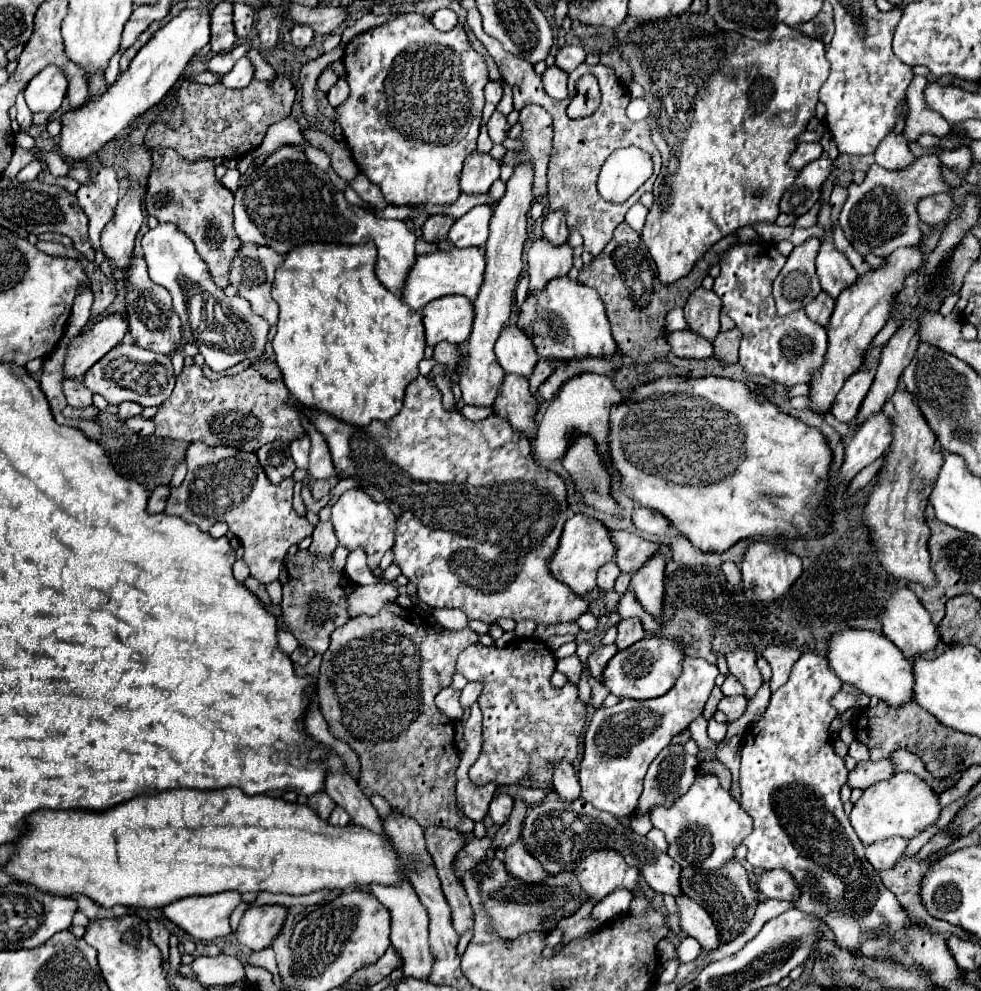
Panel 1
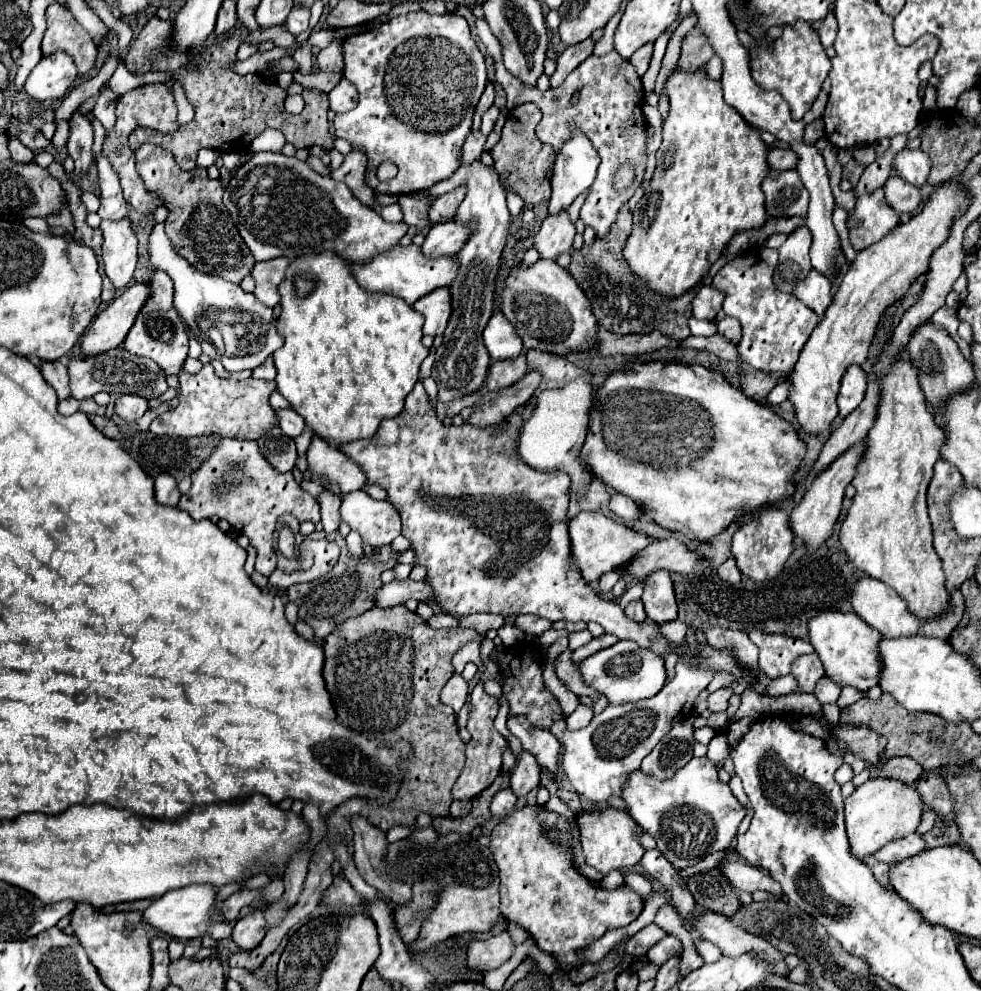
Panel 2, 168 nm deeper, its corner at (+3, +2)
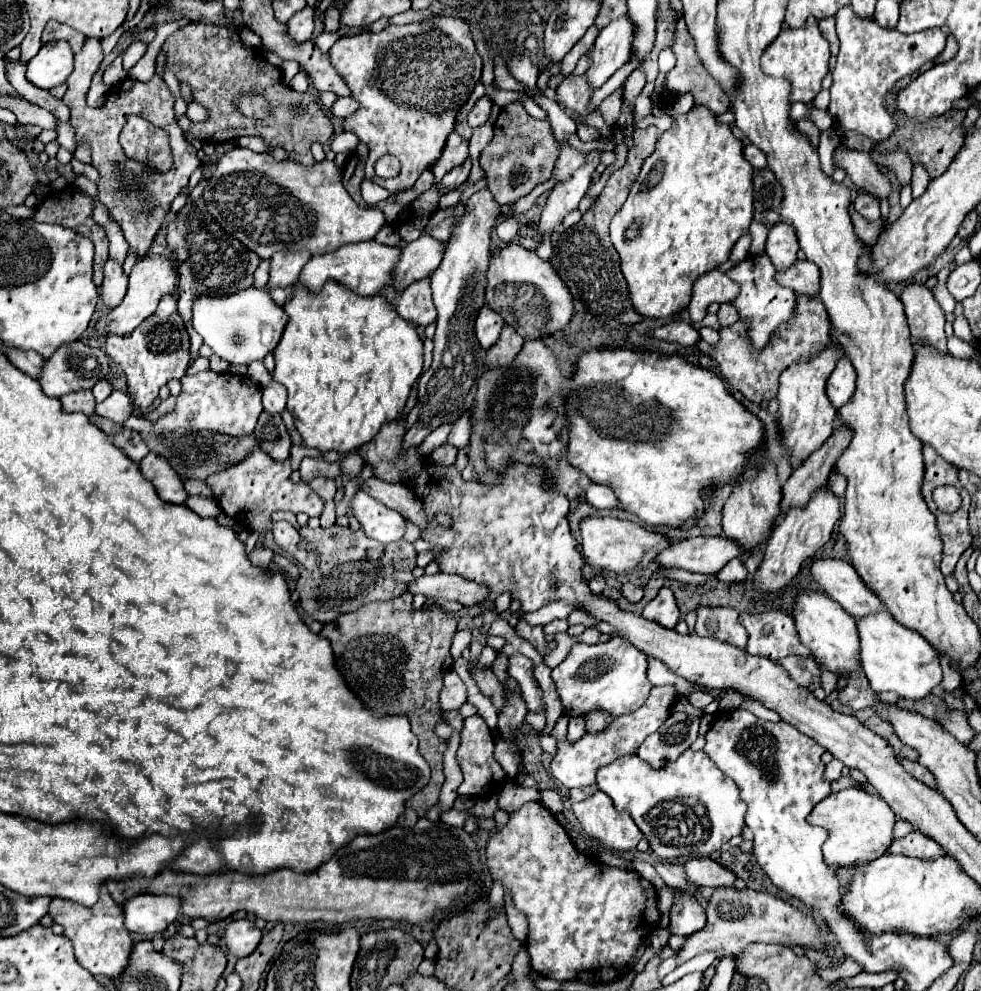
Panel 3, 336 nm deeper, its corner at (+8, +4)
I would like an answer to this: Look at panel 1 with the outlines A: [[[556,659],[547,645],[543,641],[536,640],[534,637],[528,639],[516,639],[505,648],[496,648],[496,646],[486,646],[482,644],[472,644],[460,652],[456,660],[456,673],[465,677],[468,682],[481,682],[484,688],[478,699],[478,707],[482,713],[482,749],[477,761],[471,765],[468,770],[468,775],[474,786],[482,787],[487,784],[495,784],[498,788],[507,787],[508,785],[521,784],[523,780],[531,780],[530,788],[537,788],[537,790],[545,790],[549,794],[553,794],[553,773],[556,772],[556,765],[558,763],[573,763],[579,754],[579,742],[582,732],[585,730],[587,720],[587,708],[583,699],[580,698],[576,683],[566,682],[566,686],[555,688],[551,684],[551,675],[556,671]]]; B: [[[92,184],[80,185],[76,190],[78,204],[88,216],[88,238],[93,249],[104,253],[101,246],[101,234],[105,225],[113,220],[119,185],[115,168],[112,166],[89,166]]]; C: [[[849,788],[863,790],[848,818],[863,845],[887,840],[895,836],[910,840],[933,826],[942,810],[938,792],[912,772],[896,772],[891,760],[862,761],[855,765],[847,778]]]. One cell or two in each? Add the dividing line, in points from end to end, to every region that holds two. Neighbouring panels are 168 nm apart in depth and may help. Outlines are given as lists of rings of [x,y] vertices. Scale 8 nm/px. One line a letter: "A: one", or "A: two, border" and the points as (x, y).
A: one
B: one
C: two, border (893, 772), (886, 779), (877, 781), (863, 790)

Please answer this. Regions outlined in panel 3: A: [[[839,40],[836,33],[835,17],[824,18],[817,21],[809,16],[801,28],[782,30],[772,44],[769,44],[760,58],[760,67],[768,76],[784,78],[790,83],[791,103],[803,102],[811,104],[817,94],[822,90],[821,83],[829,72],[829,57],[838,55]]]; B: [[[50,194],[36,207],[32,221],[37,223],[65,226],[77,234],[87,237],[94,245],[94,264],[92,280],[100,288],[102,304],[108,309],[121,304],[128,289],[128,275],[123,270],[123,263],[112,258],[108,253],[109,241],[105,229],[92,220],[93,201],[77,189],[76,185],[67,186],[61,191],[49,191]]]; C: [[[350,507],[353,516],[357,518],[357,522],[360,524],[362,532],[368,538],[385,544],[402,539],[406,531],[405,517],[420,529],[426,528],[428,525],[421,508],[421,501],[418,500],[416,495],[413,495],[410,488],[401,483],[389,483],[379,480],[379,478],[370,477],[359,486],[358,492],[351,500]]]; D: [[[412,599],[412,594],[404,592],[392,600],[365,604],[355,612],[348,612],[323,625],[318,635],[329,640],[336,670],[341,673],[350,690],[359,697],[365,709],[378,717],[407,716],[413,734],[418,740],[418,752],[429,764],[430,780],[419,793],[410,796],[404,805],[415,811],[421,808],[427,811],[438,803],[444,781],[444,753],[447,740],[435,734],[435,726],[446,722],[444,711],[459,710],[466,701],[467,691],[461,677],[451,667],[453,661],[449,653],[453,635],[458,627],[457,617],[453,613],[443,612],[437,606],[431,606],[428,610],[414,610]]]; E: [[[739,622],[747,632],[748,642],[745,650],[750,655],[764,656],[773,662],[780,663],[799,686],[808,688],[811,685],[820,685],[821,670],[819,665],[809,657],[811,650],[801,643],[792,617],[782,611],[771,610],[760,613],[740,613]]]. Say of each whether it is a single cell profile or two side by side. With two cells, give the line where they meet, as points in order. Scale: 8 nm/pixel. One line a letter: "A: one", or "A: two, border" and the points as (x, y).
A: two, border (818, 21), (817, 27), (828, 43), (829, 50), (832, 53)
B: two, border (109, 254), (102, 268), (103, 277), (100, 287)
C: two, border (359, 489), (393, 510), (398, 511), (404, 517)
D: two, border (451, 667), (443, 675), (442, 685), (438, 694), (439, 705), (443, 711)
E: two, border (808, 657), (791, 654), (786, 655), (780, 662)

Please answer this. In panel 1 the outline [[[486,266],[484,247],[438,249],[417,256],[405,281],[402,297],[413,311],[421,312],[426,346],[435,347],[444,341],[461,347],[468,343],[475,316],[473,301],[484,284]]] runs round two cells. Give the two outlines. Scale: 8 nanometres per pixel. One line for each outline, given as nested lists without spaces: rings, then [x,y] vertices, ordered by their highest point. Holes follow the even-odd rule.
[[[453,247],[448,251],[438,249],[429,254],[419,255],[402,290],[404,303],[407,303],[413,311],[421,312],[426,304],[442,296],[460,295],[466,296],[469,301],[475,301],[481,291],[481,285],[484,284],[486,266],[484,247]]]
[[[450,295],[436,298],[421,311],[426,336],[426,346],[439,342],[458,346],[468,343],[474,322],[473,301],[466,296]]]

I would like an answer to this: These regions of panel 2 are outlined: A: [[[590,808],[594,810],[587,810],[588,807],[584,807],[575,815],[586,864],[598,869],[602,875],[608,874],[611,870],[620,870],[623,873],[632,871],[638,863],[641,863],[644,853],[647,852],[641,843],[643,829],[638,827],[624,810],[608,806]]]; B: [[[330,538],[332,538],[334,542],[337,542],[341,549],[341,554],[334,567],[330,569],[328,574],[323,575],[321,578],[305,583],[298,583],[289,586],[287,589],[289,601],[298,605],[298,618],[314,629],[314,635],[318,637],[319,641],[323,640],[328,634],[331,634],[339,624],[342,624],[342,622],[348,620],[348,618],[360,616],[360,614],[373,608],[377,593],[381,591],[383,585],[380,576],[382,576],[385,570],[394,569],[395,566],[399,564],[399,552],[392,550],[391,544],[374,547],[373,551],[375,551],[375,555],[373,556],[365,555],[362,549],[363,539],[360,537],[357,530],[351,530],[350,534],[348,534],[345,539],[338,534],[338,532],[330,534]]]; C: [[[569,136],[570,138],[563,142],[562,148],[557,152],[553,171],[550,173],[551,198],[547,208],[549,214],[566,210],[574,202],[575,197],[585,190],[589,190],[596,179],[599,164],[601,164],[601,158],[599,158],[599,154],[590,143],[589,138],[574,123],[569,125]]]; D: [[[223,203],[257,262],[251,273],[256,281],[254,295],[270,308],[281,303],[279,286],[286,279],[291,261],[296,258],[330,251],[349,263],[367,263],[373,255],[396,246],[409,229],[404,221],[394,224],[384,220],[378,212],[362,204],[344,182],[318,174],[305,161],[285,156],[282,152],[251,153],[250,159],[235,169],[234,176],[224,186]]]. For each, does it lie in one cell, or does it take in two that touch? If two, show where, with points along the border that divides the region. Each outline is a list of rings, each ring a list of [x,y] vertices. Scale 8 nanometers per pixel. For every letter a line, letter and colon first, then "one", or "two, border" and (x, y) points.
A: one
B: two, border (345, 539), (346, 547), (355, 556), (364, 555)
C: one
D: two, border (291, 260), (288, 257), (280, 256), (257, 262)

